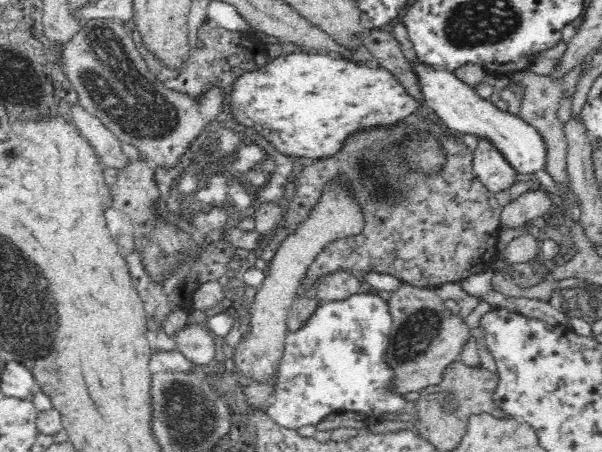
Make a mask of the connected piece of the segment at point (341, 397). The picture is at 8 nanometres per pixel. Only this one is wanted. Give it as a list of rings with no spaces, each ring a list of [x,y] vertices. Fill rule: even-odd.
[[[375,291],[361,294],[356,292],[345,299],[319,303],[314,314],[304,322],[304,326],[286,333],[275,390],[267,406],[270,417],[286,428],[298,430],[306,425],[316,425],[332,412],[348,411],[370,415],[372,410],[380,410],[380,415],[394,416],[415,412],[414,402],[408,402],[404,393],[396,391],[397,388],[392,385],[396,380],[396,371],[386,361],[392,317],[388,303]]]

